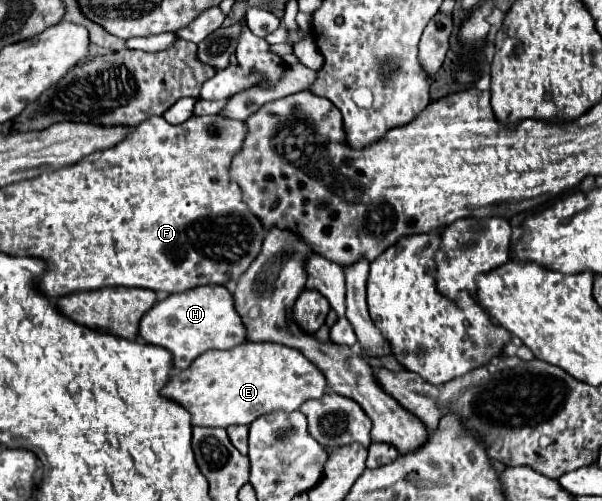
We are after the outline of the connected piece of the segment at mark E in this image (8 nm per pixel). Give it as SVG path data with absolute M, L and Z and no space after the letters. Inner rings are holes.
M245 342L229 350L209 350L203 352L187 370L173 370L169 382L163 386L163 398L177 402L191 414L193 426L205 428L229 428L233 424L251 424L255 418L269 414L273 410L297 410L303 402L311 398L321 398L325 394L327 380L321 370L309 362L299 350L271 344L271 342Z

